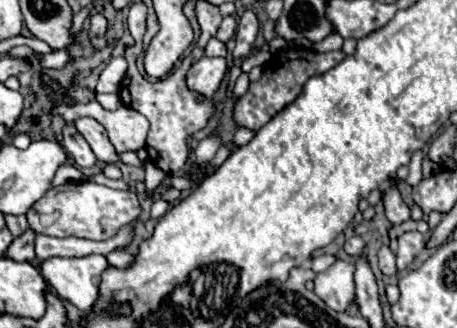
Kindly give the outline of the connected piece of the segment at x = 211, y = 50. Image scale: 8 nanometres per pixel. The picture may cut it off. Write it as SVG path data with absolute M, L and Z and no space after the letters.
M211 38L205 46L205 56L225 56L227 50L225 50L225 44L219 42L217 38Z

